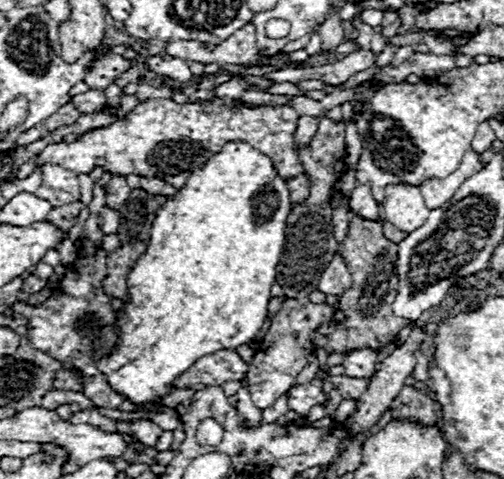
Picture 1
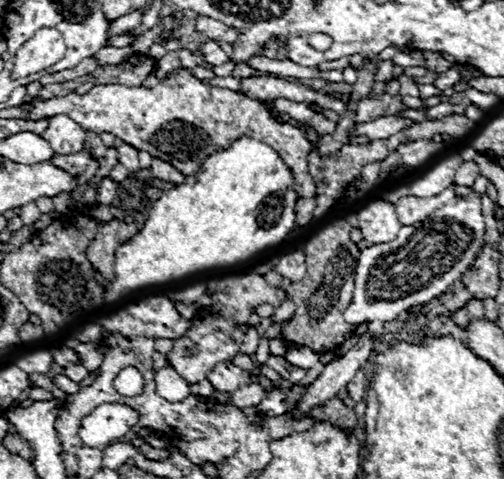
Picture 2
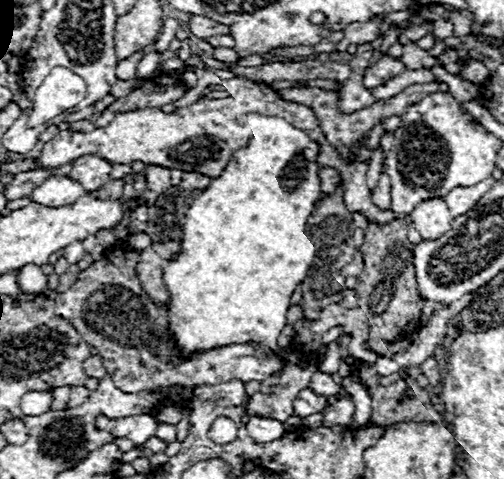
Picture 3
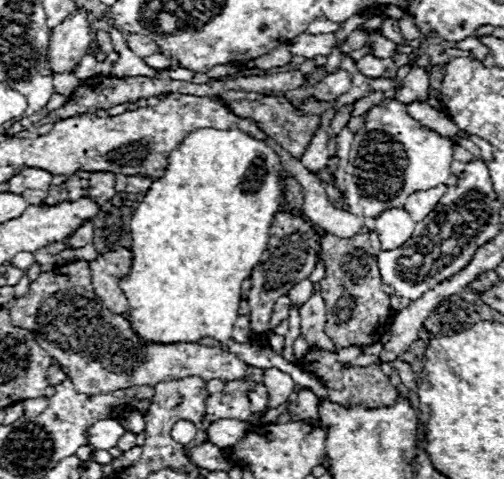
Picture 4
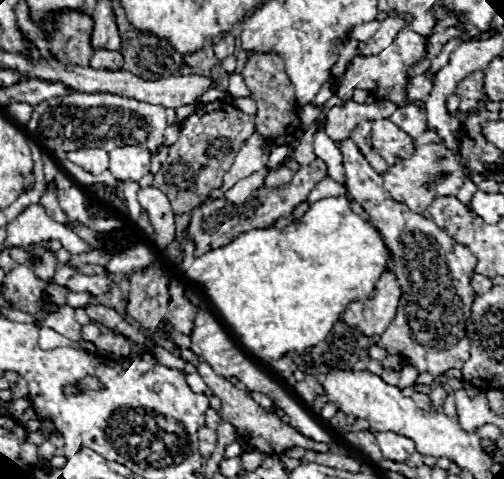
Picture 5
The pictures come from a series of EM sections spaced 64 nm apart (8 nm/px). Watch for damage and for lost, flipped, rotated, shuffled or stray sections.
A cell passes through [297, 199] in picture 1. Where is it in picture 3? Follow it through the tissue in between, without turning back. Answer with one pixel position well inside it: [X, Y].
[329, 177]

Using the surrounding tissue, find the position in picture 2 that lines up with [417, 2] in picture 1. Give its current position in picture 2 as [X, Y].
[466, 61]

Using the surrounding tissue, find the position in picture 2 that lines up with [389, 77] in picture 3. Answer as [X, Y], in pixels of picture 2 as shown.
[383, 118]

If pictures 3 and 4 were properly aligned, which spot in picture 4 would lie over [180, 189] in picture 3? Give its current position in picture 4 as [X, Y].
[124, 193]

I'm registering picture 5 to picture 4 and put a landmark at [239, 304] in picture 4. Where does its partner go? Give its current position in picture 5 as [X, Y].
[303, 209]

